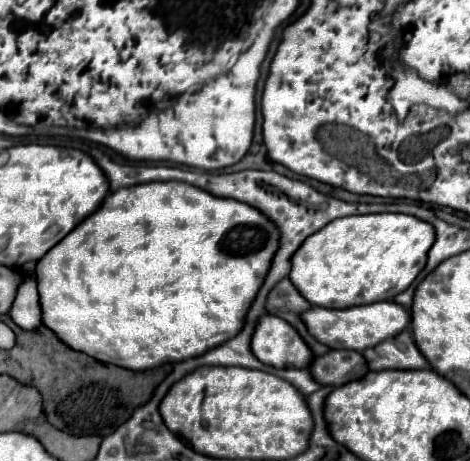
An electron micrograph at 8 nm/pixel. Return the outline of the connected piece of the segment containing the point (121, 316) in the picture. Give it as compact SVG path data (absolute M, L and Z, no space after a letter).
M173 180L151 182L111 192L91 216L87 216L75 230L71 230L71 234L67 234L59 242L59 246L53 246L37 262L37 280L39 280L37 290L39 290L39 304L43 306L43 326L53 330L55 336L73 350L85 352L91 358L97 358L107 364L117 364L129 370L149 370L159 366L159 362L161 364L179 362L185 358L205 354L207 350L227 342L227 338L233 338L239 332L239 326L243 326L245 312L249 310L251 302L255 300L263 284L263 278L271 266L271 258L277 246L279 246L277 226L271 220L267 220L267 216L263 216L257 208L251 208L249 204L231 198L217 198L185 182L173 182Z

